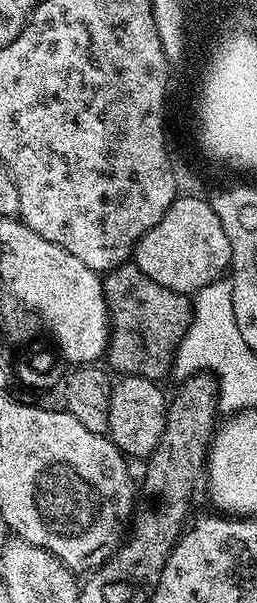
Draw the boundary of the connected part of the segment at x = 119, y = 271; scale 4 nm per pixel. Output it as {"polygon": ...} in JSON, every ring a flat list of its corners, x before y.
{"polygon":[[126,262,112,268,111,271,104,273,103,283,105,286,105,301,107,302,107,310,109,311,109,347,107,349,107,361,109,360,108,367,114,373,121,376,142,376,148,380,155,380,158,382,164,381,164,376,170,375,173,367,173,359,177,357,177,347,181,344,181,340,187,334,187,330,193,321,193,306,190,297,184,292,176,292,175,290,167,290,167,286,159,286,159,282,151,282,151,278,147,278,147,274,143,274,143,270,139,270,136,262]]}

